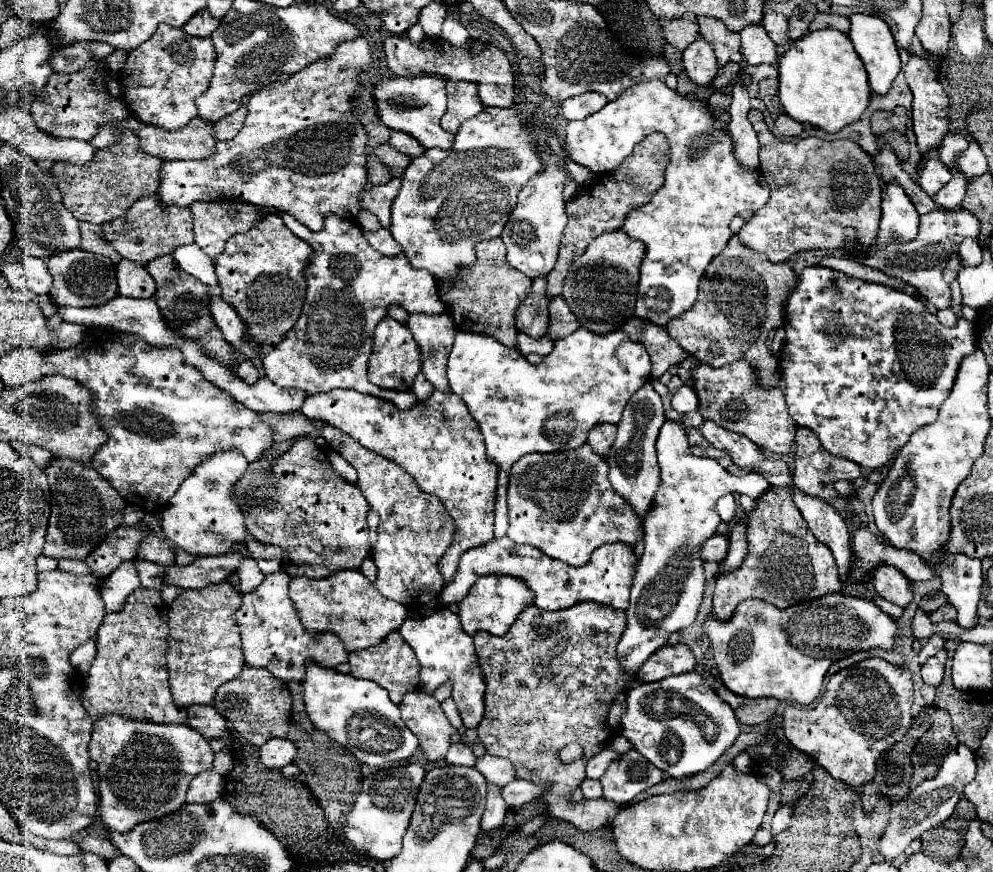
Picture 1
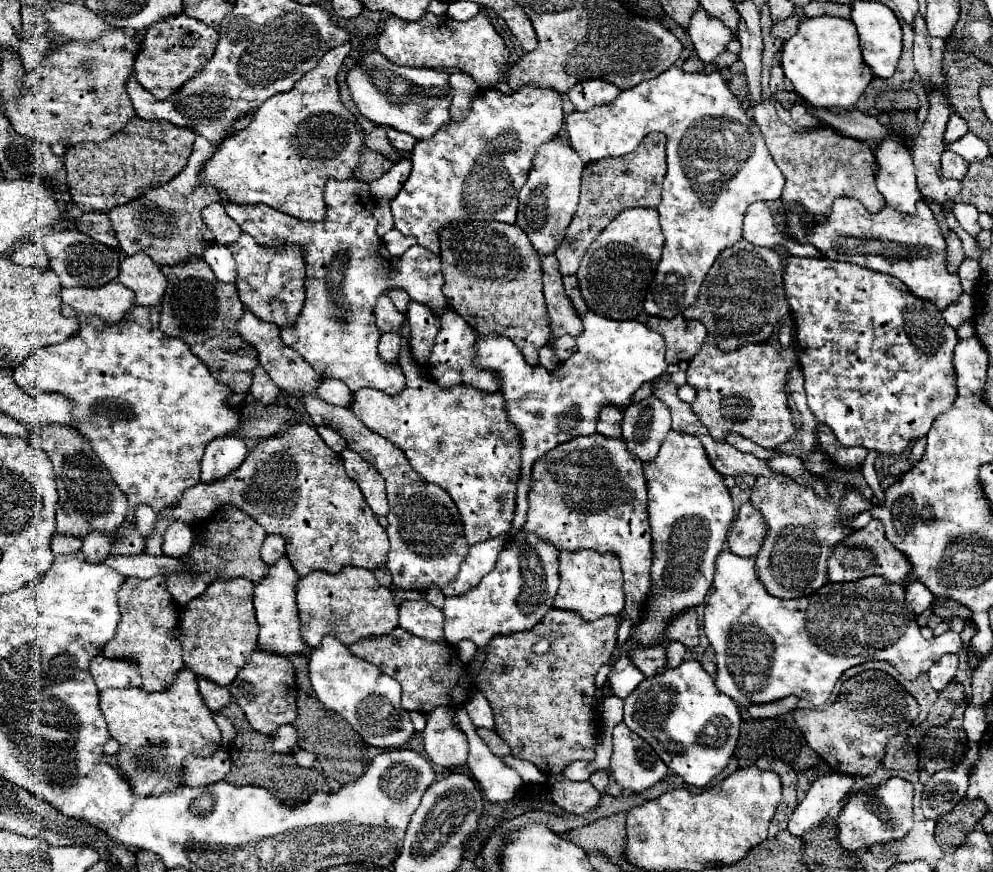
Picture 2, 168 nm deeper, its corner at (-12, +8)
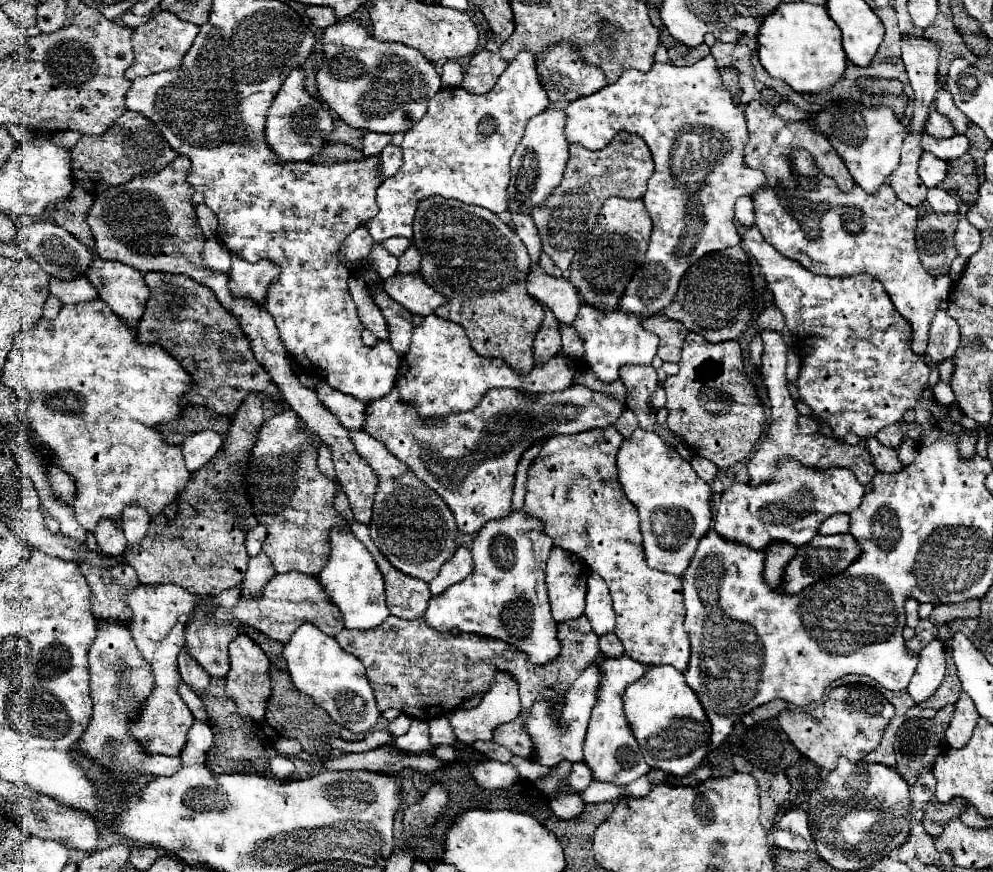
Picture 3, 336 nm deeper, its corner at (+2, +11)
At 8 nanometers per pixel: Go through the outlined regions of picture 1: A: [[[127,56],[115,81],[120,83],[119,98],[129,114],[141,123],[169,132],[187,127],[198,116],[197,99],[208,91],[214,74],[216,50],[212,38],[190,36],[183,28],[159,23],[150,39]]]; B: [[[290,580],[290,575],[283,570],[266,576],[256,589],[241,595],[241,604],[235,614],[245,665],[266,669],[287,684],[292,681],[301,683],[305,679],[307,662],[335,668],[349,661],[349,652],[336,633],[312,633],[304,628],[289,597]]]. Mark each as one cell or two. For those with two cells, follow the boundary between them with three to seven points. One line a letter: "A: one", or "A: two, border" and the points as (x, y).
A: one
B: one

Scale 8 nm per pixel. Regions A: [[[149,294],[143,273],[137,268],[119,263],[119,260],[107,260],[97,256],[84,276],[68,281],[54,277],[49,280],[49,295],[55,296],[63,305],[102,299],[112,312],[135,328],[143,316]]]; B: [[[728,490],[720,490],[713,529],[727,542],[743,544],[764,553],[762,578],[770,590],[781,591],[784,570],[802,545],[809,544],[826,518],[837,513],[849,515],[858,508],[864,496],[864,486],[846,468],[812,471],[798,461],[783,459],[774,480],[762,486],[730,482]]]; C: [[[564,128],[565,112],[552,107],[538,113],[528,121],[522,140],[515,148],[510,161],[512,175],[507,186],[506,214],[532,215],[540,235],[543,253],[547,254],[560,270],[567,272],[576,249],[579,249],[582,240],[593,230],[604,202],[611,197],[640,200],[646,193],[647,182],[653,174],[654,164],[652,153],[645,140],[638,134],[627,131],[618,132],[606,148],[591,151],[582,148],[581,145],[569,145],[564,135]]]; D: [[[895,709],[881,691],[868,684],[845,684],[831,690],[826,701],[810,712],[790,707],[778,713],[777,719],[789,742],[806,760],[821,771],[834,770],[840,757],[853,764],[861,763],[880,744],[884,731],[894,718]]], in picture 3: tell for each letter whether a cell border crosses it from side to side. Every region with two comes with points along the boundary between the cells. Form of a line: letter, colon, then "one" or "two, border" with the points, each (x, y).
A: two, border (85, 274), (86, 278), (94, 286), (99, 298)
B: two, border (799, 547), (786, 541), (777, 540), (770, 542), (761, 551)
C: two, border (569, 145), (568, 158), (561, 181), (544, 202), (539, 204), (531, 214)
D: one

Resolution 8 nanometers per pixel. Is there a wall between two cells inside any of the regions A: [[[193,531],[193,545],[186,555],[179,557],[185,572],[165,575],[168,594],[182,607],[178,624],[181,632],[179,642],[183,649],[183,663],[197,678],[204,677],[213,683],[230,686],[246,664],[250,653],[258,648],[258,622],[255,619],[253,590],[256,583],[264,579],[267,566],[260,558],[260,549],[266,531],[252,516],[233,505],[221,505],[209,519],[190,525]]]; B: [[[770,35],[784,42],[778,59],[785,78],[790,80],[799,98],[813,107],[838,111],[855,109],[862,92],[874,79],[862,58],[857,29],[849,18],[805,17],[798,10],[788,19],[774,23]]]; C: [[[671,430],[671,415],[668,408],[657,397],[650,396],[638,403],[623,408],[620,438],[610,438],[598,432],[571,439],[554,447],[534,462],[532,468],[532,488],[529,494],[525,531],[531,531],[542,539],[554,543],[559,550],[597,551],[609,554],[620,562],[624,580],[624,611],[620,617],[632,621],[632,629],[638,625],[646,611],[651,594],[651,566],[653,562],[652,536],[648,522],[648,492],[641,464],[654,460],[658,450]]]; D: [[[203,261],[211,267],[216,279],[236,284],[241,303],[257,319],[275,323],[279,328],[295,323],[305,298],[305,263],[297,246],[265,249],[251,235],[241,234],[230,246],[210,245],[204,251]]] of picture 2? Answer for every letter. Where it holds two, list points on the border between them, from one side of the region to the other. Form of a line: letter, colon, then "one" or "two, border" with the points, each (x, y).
A: two, border (255, 583), (248, 578), (242, 577), (214, 580), (198, 596), (191, 598), (182, 607)
B: two, border (805, 17), (796, 25), (795, 33), (783, 41)
C: two, border (621, 437), (627, 448), (642, 462)
D: two, border (229, 246), (236, 263), (235, 282)

